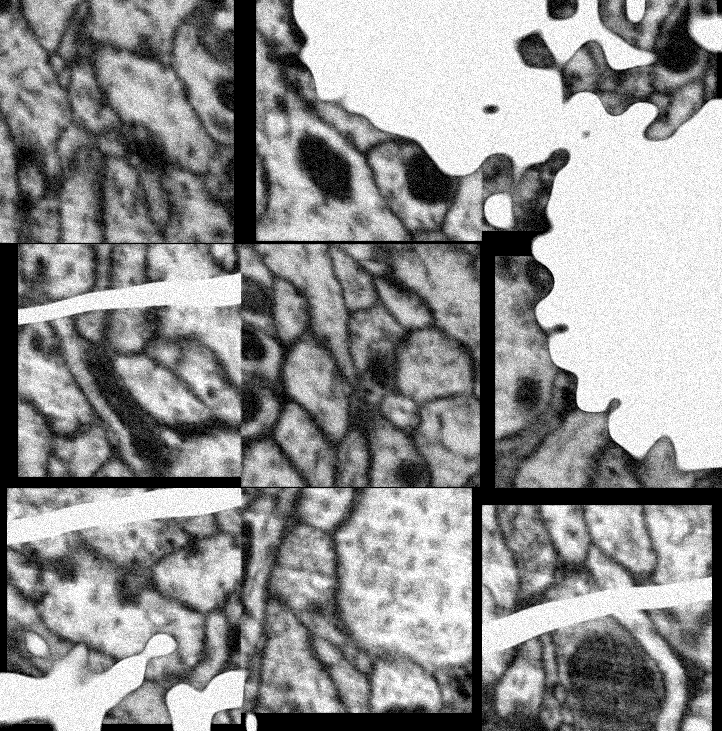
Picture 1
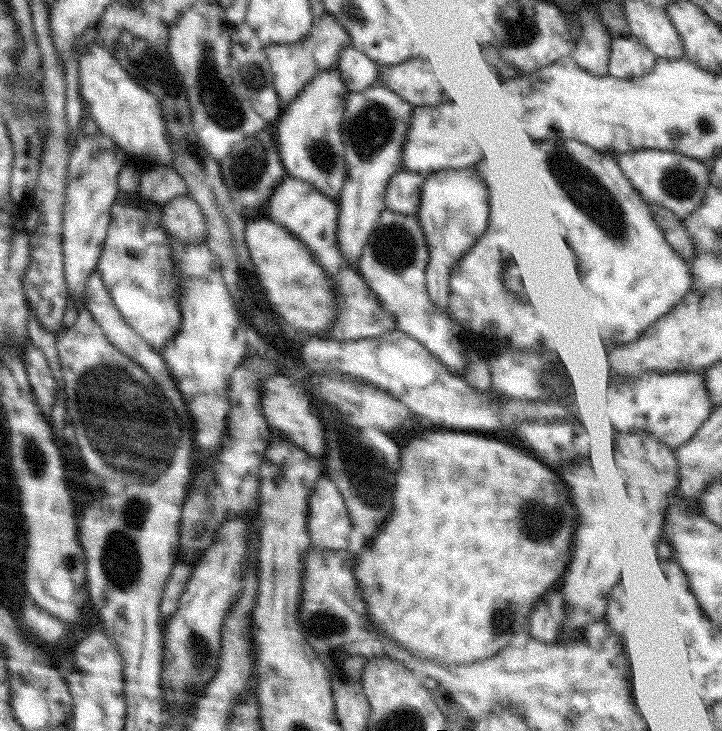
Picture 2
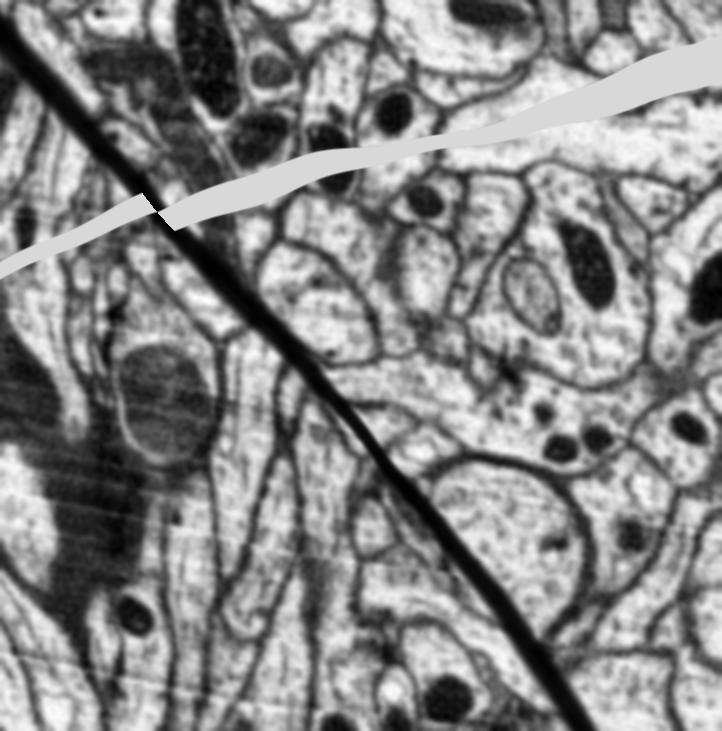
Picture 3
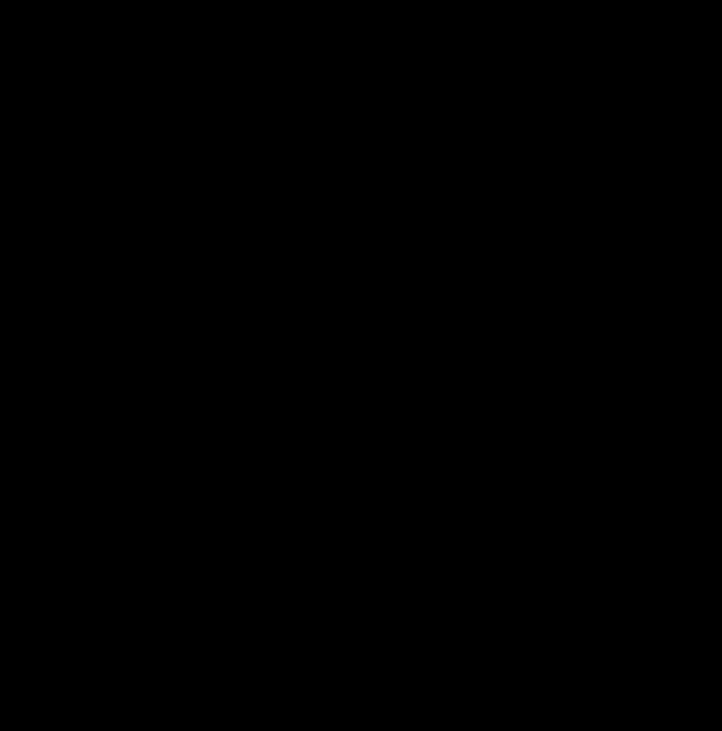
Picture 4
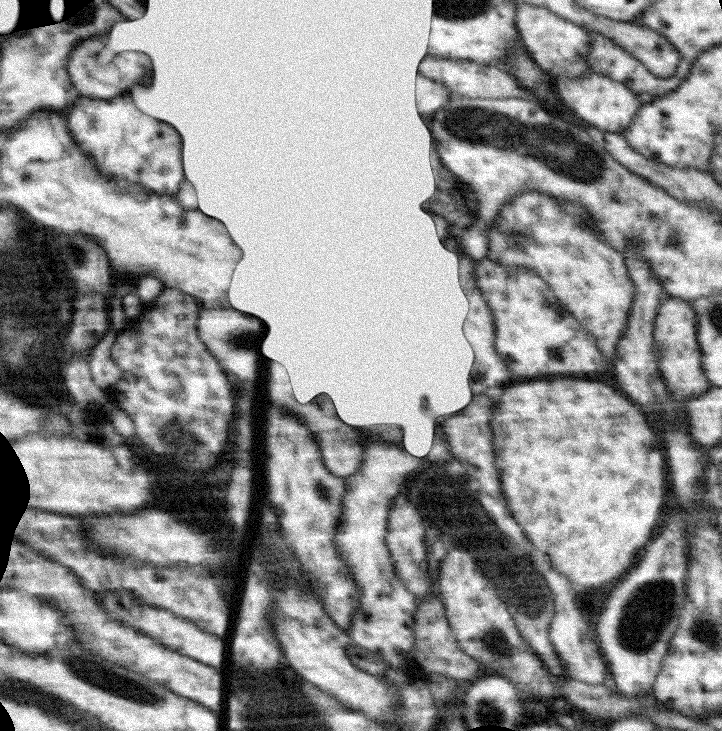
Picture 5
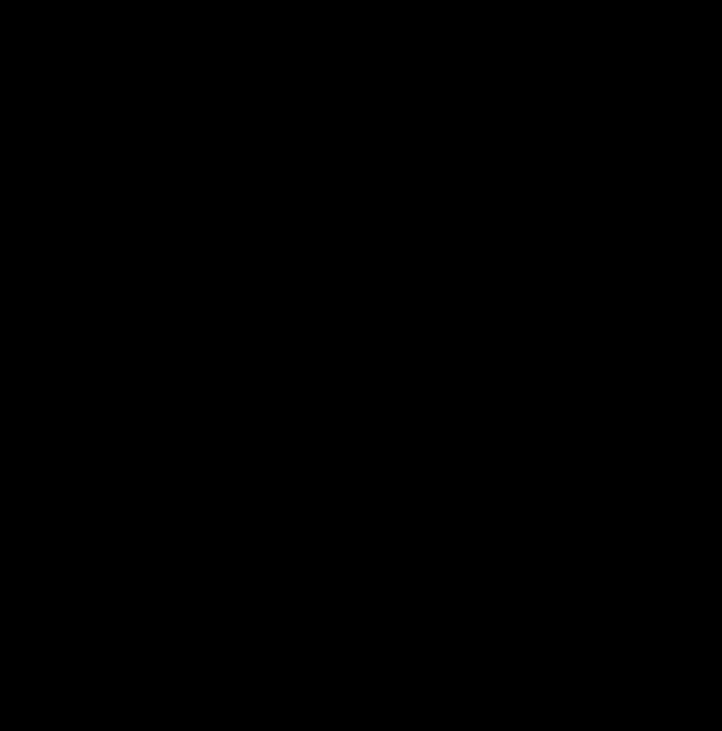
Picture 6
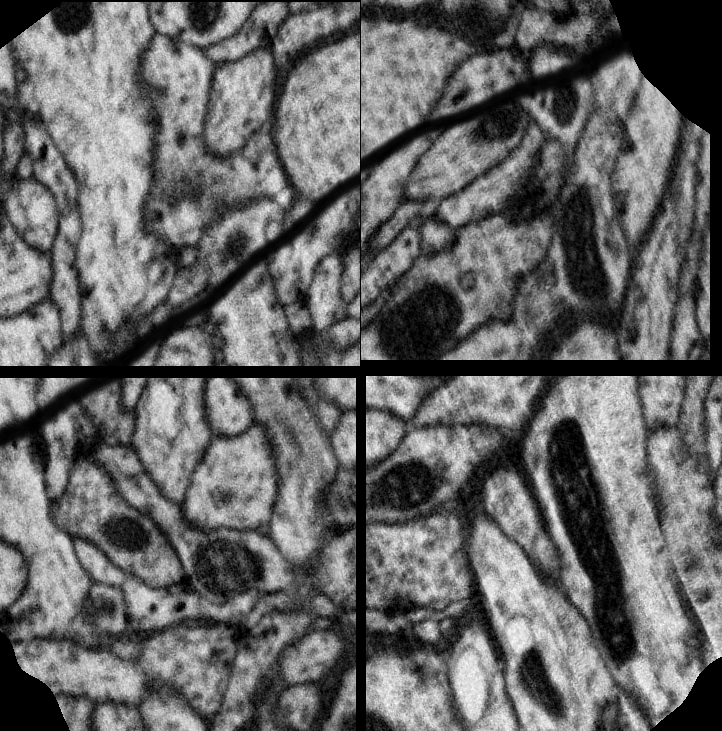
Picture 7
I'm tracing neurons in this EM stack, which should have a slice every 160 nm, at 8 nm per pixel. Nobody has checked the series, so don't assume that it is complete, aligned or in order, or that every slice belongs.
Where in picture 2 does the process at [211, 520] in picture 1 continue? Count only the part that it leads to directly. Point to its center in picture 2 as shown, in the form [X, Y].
[673, 229]

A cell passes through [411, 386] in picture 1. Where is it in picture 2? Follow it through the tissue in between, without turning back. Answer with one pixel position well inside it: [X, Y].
[681, 109]

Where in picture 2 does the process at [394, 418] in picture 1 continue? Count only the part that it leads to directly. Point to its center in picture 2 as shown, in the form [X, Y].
[403, 195]

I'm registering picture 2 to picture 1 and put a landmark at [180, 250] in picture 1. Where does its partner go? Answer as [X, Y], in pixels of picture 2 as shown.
[389, 279]

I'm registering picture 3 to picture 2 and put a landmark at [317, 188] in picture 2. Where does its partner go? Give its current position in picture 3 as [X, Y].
[322, 206]

